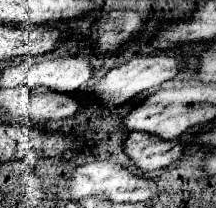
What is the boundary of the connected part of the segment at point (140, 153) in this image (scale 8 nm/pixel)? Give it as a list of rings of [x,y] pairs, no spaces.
[[[134,131],[126,139],[126,153],[142,173],[148,173],[178,161],[184,153],[184,145],[180,139],[166,141],[160,137],[150,137],[148,133]]]

